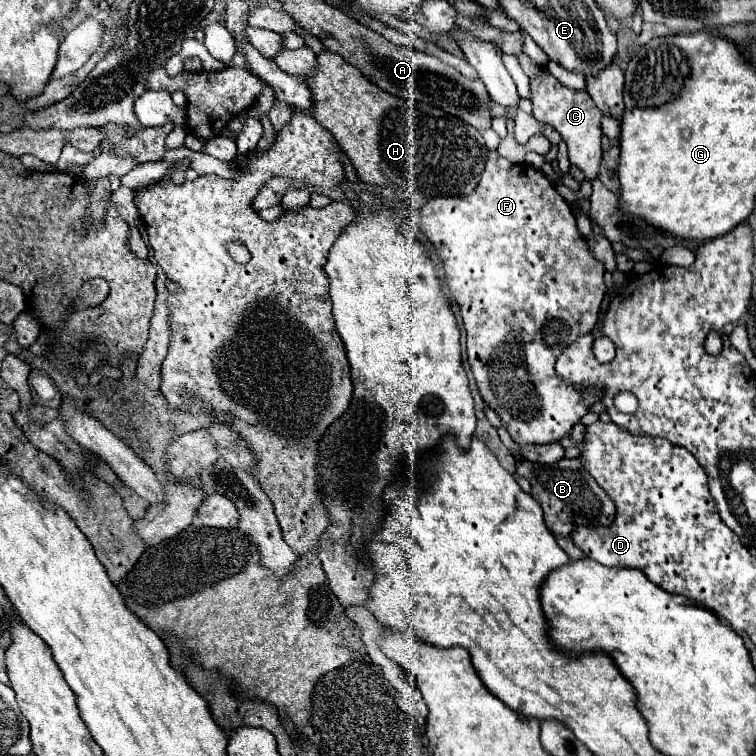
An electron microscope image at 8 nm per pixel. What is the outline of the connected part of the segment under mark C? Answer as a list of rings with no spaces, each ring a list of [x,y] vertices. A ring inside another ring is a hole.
[[[539,67],[539,77],[531,79],[531,103],[533,103],[533,117],[543,121],[559,131],[563,141],[569,147],[569,161],[571,165],[579,167],[587,179],[595,179],[601,161],[601,109],[591,101],[587,91],[567,89],[563,87],[545,67]]]

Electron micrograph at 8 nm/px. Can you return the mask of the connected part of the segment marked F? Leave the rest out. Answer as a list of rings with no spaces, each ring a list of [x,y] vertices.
[[[489,151],[485,171],[481,173],[481,179],[479,179],[479,185],[477,185],[475,193],[471,193],[467,197],[435,197],[435,199],[429,199],[421,209],[419,227],[423,229],[427,239],[437,245],[437,253],[445,263],[447,285],[451,289],[451,295],[455,297],[455,301],[461,307],[463,327],[465,327],[465,333],[467,333],[469,365],[471,365],[471,371],[475,375],[475,381],[477,381],[477,387],[479,387],[479,393],[481,393],[483,401],[487,403],[487,407],[491,407],[503,419],[505,429],[511,433],[511,437],[517,443],[521,443],[521,445],[553,443],[553,441],[565,437],[569,433],[569,429],[589,411],[589,405],[599,401],[599,395],[601,395],[601,393],[591,393],[591,391],[583,391],[583,389],[579,391],[573,383],[559,379],[553,365],[557,361],[557,355],[567,345],[571,345],[573,339],[577,339],[579,335],[583,335],[583,333],[587,333],[595,327],[595,323],[599,319],[599,307],[601,307],[601,301],[603,301],[606,294],[604,282],[606,269],[603,263],[599,263],[597,259],[591,257],[583,235],[577,231],[575,217],[573,217],[573,211],[571,211],[569,203],[555,191],[555,187],[549,183],[549,179],[541,171],[531,169],[531,165],[527,165],[527,163],[513,165],[511,169],[501,169],[501,167],[497,167],[497,159],[499,159],[499,153]]]

